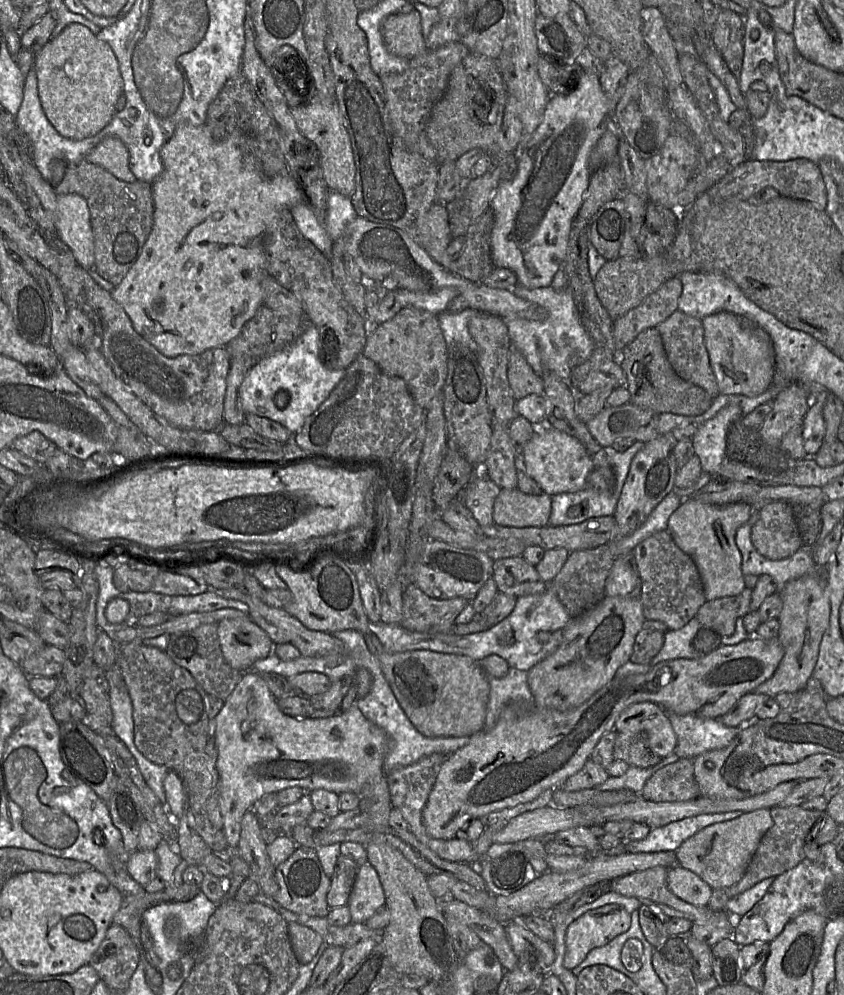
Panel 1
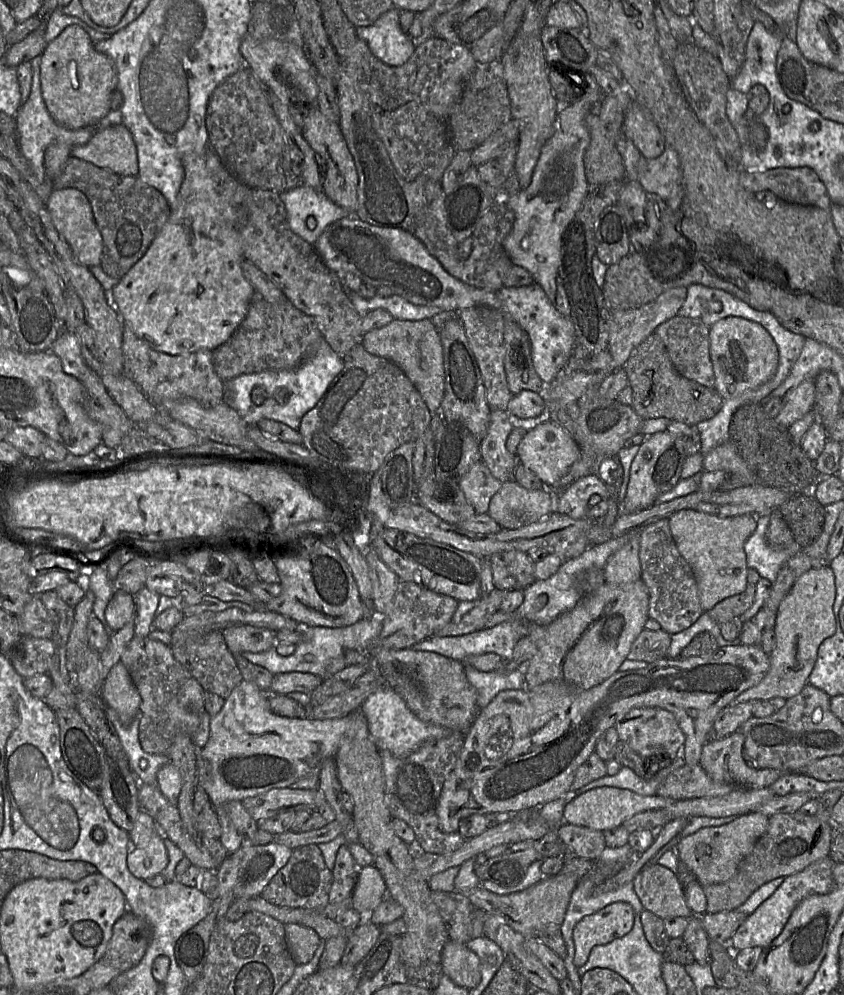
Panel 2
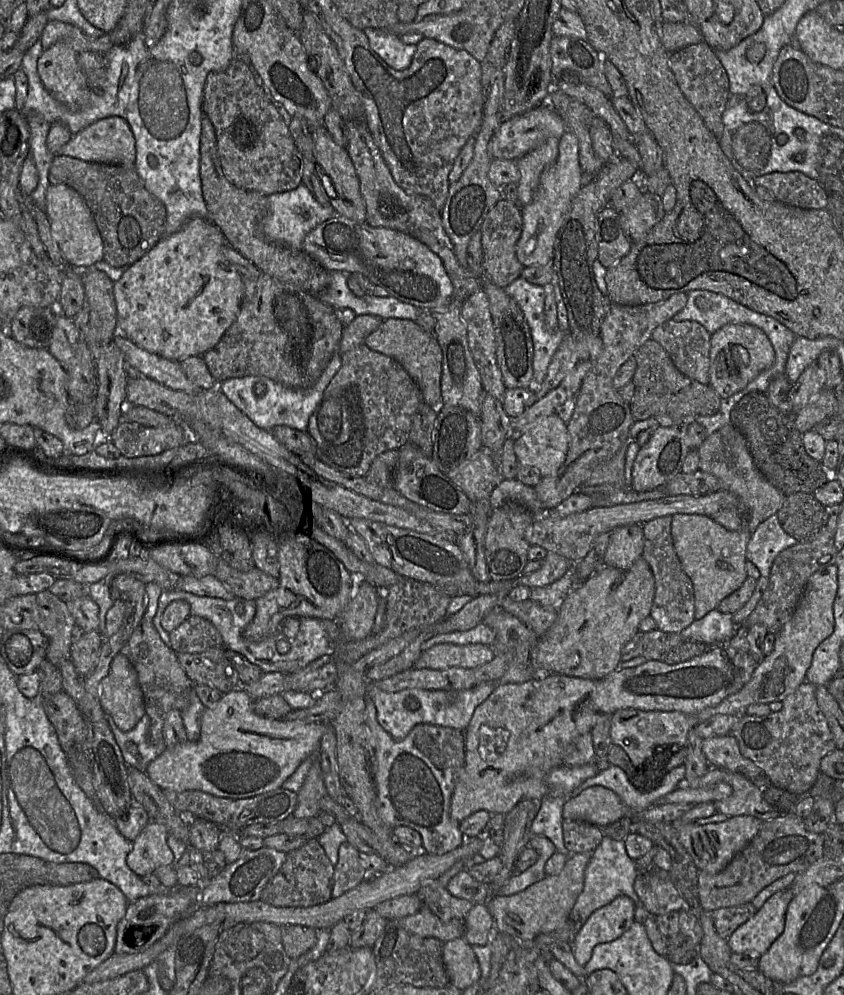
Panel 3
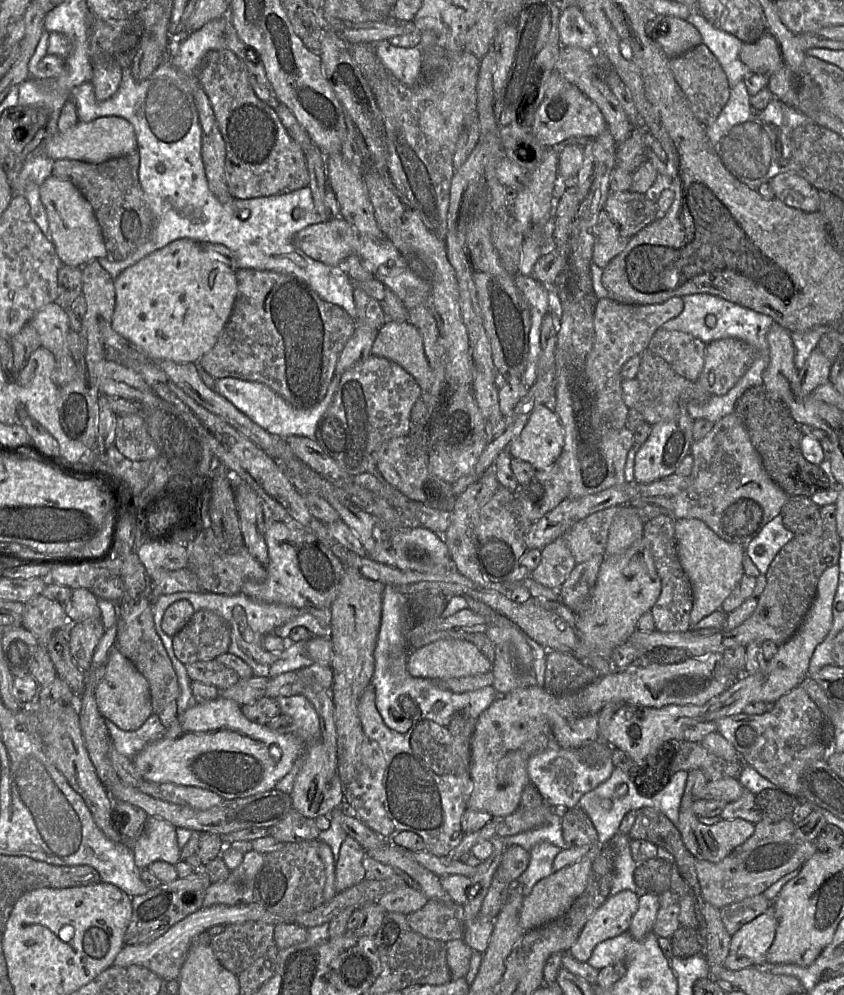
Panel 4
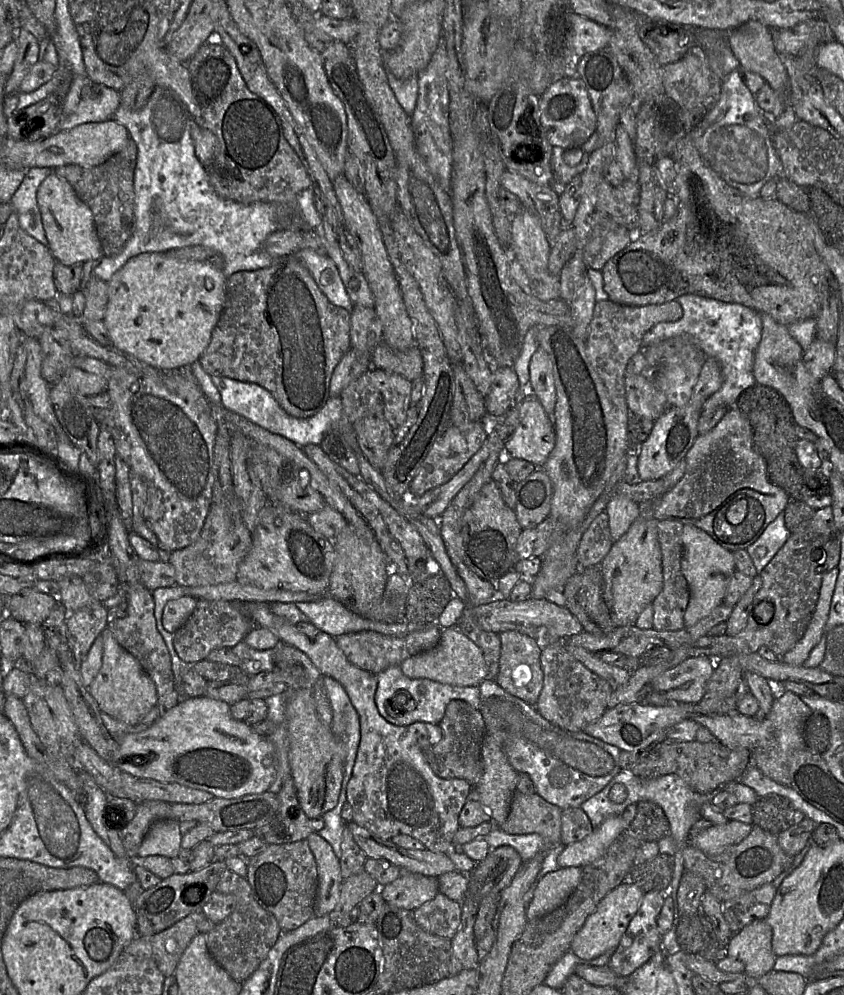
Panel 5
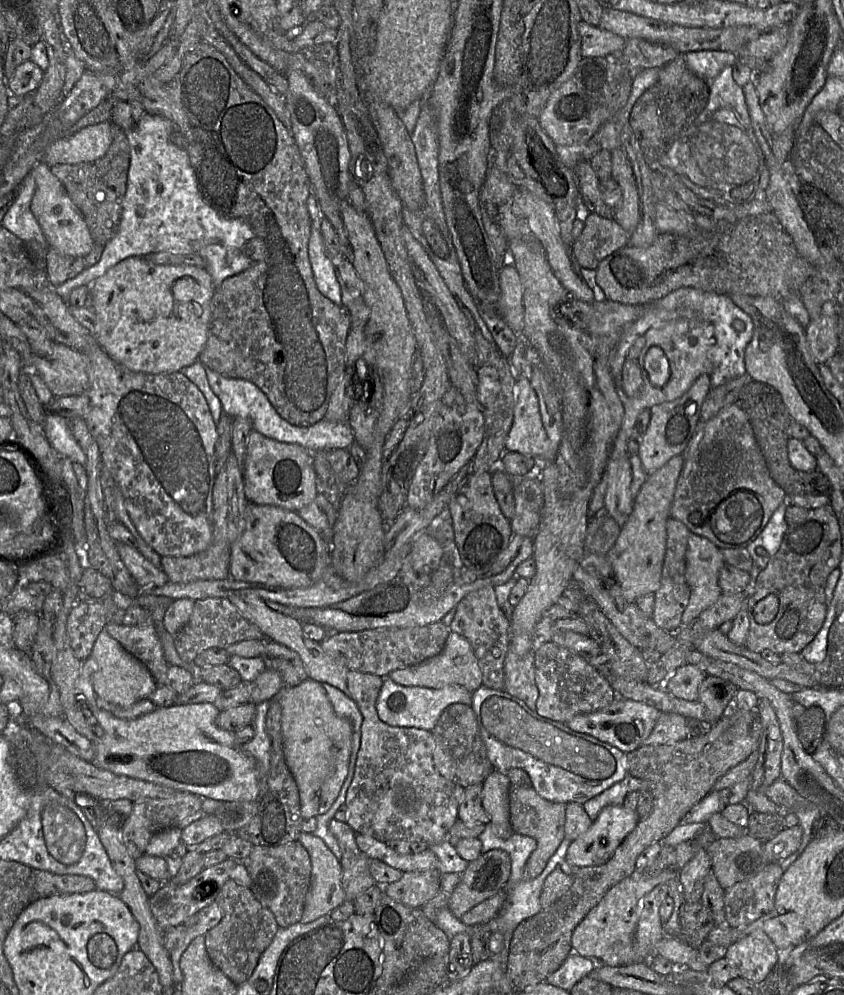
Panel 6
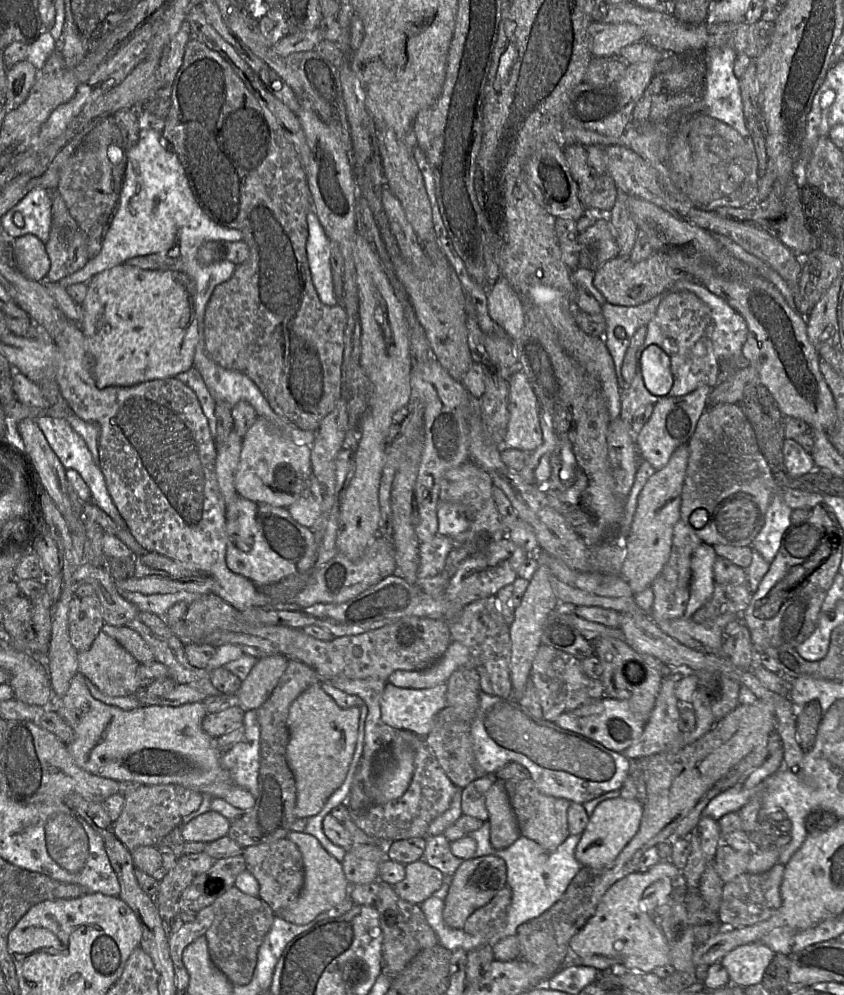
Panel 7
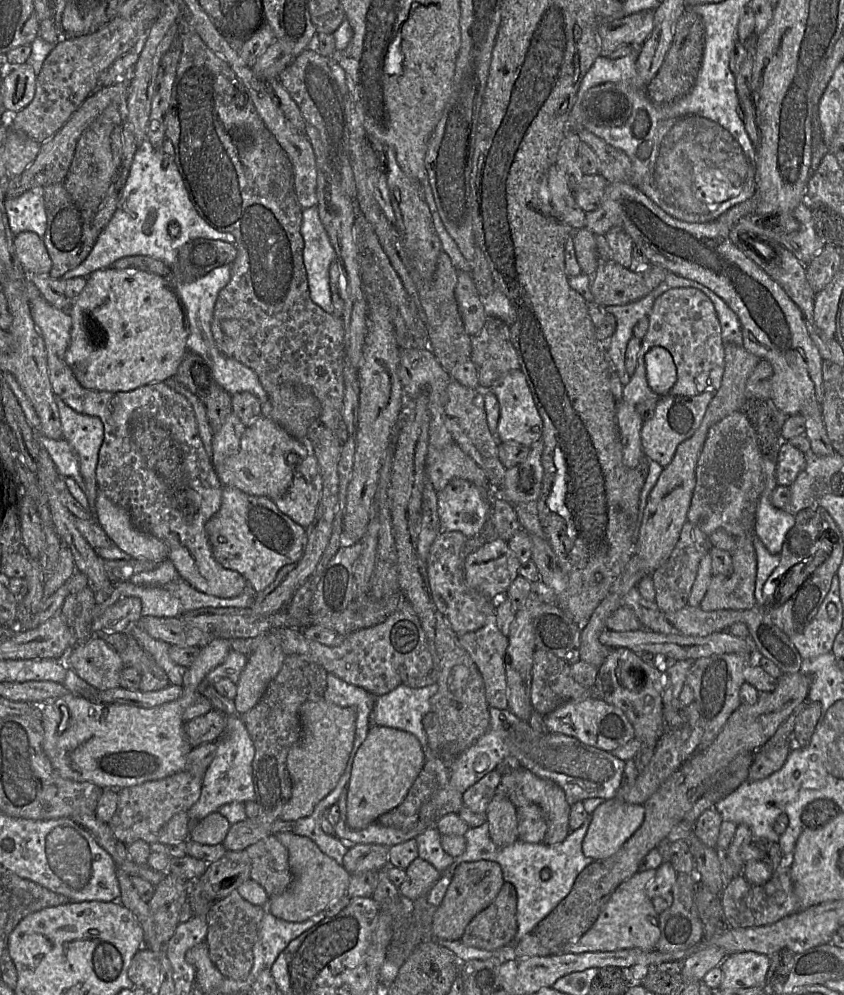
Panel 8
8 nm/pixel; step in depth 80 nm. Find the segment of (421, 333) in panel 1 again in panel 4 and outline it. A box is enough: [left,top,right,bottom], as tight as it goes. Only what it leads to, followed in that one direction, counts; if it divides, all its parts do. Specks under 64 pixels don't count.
[371,320,432,392]

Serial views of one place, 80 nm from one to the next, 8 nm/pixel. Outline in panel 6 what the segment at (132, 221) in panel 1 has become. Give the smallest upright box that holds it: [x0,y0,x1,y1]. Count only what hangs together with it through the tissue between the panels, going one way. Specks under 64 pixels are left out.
[51,124,130,245]

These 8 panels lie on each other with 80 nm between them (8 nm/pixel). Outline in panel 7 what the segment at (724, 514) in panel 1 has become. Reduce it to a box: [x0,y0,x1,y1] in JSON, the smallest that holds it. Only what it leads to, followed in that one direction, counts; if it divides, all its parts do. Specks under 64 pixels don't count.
[683,543,717,616]

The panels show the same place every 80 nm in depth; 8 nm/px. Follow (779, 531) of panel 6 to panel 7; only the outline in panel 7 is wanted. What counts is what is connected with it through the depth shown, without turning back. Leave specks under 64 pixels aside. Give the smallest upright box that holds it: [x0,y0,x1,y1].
[751,490,792,563]

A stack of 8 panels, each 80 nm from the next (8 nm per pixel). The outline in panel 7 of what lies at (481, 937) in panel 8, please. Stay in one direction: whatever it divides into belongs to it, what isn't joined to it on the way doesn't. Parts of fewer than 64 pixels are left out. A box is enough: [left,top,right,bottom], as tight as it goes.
[463,885,512,936]

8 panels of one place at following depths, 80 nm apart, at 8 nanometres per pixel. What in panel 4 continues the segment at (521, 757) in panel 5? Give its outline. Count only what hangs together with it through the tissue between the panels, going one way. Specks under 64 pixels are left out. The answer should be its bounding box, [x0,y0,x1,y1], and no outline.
[527,740,615,810]

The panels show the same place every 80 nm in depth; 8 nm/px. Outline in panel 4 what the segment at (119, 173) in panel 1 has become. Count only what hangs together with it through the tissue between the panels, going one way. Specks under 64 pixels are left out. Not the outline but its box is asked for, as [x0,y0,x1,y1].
[42,116,137,164]

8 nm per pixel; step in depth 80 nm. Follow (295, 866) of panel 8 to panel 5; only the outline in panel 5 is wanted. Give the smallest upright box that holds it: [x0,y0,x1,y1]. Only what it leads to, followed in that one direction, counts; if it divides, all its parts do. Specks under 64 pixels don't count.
[306,832,344,917]

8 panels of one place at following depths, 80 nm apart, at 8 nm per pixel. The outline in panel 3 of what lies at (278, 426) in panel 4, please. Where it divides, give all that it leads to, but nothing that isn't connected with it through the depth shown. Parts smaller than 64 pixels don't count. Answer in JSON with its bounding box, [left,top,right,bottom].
[219,351,342,430]

